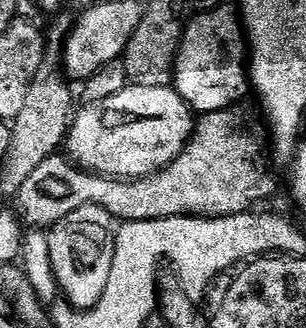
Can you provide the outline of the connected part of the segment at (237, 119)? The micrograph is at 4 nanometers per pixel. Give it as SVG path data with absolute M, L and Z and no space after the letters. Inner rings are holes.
M239 102L224 110L201 113L200 119L194 125L194 133L186 143L186 149L166 168L152 173L151 176L142 176L139 180L116 180L109 176L99 176L79 168L65 155L52 155L44 162L40 162L40 166L36 166L32 174L28 174L28 182L20 186L16 197L16 211L27 225L35 224L32 226L38 230L49 229L59 224L68 214L91 206L103 208L118 222L164 219L173 216L206 216L211 220L253 212L259 206L265 205L262 203L272 199L278 192L278 180L270 173L270 164L266 161L268 128L259 109L254 108L249 108L246 102Z

